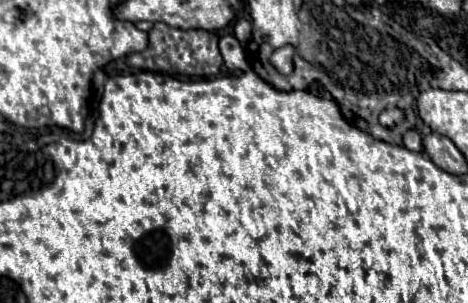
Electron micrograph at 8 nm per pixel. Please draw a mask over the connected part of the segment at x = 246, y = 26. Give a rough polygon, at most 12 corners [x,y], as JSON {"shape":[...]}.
{"shape":[[235,20],[235,38],[245,46],[251,38],[251,22]]}

